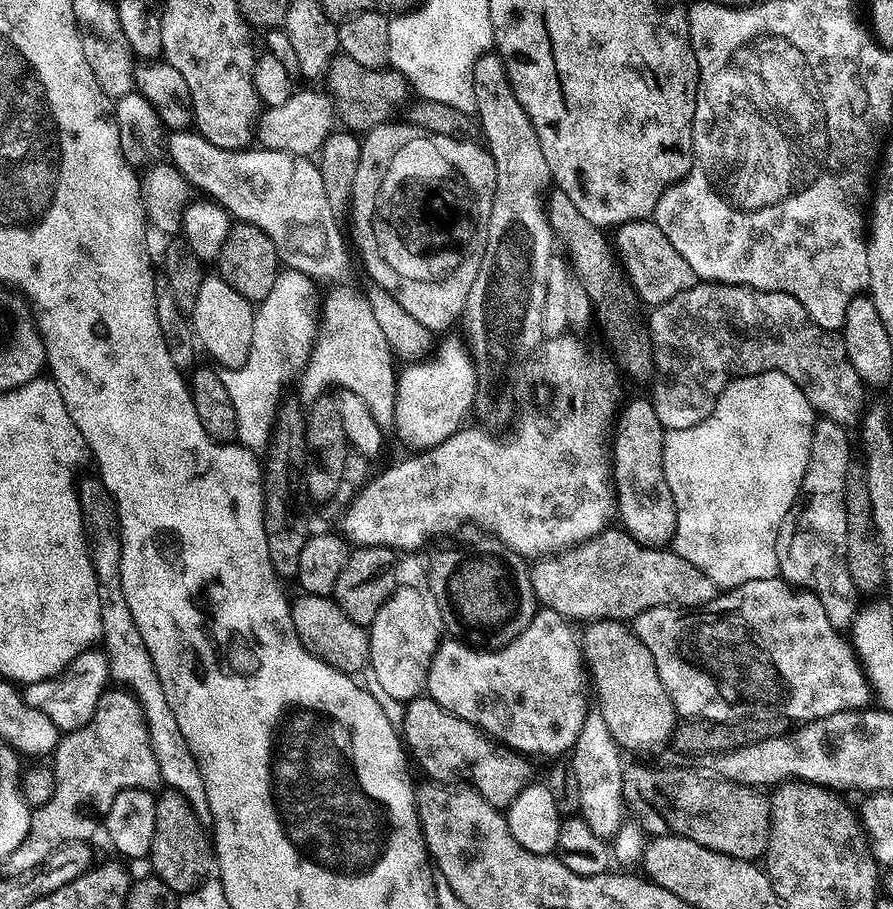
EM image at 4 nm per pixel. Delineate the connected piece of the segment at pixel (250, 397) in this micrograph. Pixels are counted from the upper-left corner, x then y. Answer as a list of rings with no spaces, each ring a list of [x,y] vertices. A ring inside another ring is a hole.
[[[284,268],[280,271],[274,278],[274,290],[255,305],[253,344],[245,364],[237,369],[219,369],[222,386],[226,386],[226,394],[230,394],[230,402],[234,402],[236,440],[249,452],[263,453],[273,443],[278,413],[282,408],[280,399],[296,368],[280,340],[287,336],[301,336],[312,342],[320,330],[322,292],[316,288],[319,288],[317,281],[298,270]]]

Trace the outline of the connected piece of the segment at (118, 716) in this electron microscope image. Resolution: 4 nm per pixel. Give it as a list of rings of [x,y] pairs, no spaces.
[[[120,686],[109,687],[98,698],[96,712],[82,726],[73,732],[61,735],[54,753],[54,771],[56,773],[56,790],[50,802],[39,805],[32,812],[32,822],[25,840],[6,861],[9,873],[31,872],[40,867],[44,859],[52,852],[57,852],[63,844],[78,844],[91,841],[91,836],[96,831],[101,831],[105,816],[108,815],[110,806],[118,794],[127,788],[141,788],[147,792],[155,793],[156,787],[161,787],[162,779],[158,768],[158,758],[154,758],[154,750],[150,746],[148,723],[144,717],[144,710],[131,691]]]

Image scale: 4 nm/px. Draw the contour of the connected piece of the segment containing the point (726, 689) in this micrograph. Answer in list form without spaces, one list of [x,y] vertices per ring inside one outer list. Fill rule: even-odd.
[[[762,578],[740,584],[737,588],[721,591],[709,604],[705,604],[699,610],[651,608],[636,616],[634,631],[642,646],[650,650],[650,658],[654,658],[654,666],[658,666],[658,678],[662,678],[662,686],[666,686],[677,713],[689,720],[711,720],[717,724],[727,724],[743,722],[749,718],[785,716],[790,722],[807,722],[839,712],[863,710],[869,707],[871,700],[868,699],[874,696],[874,689],[851,639],[830,622],[830,618],[826,616],[826,606],[822,606],[820,599],[812,592],[793,586],[783,578]]]

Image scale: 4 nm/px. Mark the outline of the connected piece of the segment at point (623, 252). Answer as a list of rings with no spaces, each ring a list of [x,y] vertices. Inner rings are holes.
[[[636,220],[634,223],[622,224],[615,229],[614,236],[614,248],[621,267],[626,269],[629,284],[635,288],[637,296],[645,305],[655,306],[666,302],[698,283],[686,258],[682,258],[678,250],[670,246],[670,240],[666,234],[662,234],[654,220]]]

